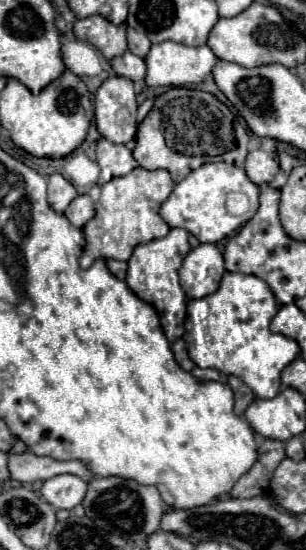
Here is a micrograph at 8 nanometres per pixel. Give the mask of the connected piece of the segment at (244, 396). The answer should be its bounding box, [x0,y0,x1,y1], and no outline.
[229,377,255,415]

